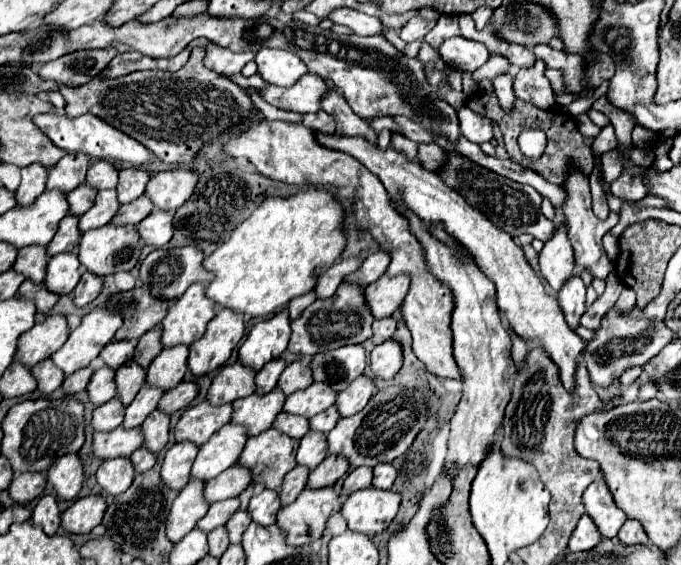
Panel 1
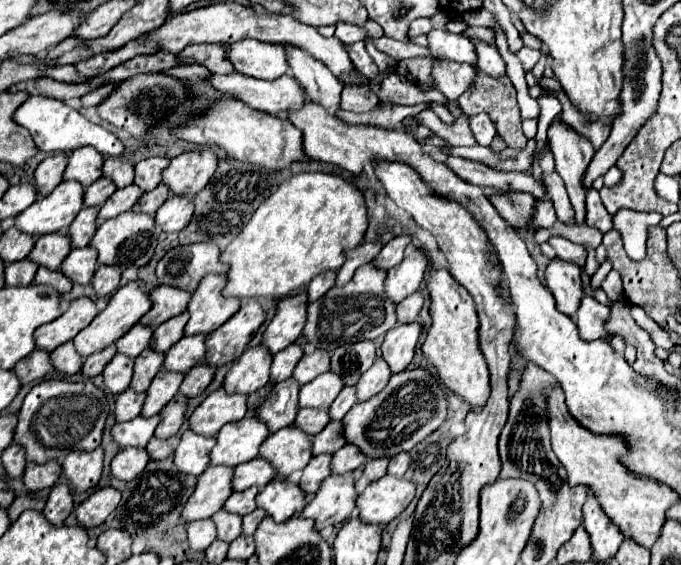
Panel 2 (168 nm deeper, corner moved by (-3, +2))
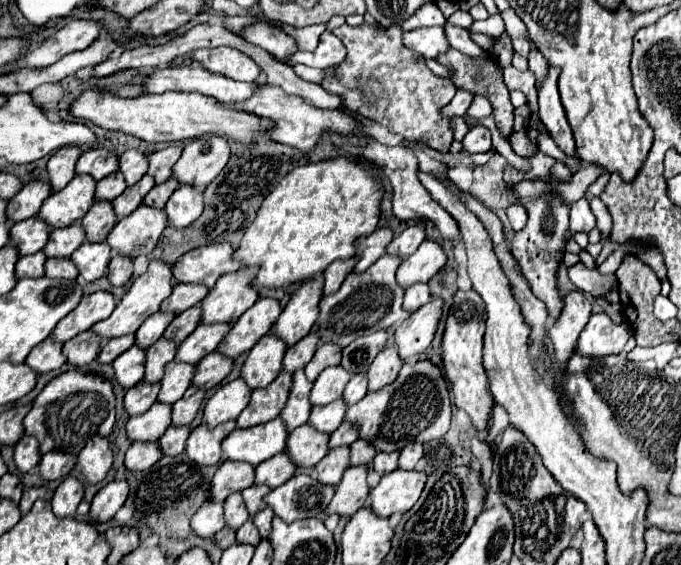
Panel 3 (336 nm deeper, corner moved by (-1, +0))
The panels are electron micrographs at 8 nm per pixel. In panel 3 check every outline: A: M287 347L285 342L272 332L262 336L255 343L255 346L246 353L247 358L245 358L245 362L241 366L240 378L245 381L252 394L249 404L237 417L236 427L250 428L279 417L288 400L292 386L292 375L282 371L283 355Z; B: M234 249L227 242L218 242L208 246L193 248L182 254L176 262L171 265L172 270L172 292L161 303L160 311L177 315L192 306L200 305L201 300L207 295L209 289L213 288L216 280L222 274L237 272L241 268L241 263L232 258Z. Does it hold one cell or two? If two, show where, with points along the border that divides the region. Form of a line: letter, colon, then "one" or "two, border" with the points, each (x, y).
A: two, border (282, 371), (268, 384), (255, 388), (252, 391)
B: two, border (172, 285), (176, 282), (193, 282), (202, 283), (210, 288)

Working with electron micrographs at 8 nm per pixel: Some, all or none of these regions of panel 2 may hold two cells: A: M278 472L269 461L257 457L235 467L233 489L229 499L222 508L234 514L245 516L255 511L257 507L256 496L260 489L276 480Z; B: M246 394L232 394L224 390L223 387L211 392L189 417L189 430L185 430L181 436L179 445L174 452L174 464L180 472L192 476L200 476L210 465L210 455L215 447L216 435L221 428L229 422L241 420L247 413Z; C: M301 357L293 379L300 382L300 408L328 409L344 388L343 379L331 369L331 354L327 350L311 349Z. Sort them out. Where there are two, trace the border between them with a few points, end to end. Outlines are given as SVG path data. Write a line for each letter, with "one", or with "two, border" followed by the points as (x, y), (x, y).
A: two, border (259, 489), (252, 485), (247, 489), (234, 491)
B: two, border (189, 429), (202, 435), (215, 437)
C: two, border (329, 371), (319, 373), (302, 385)

